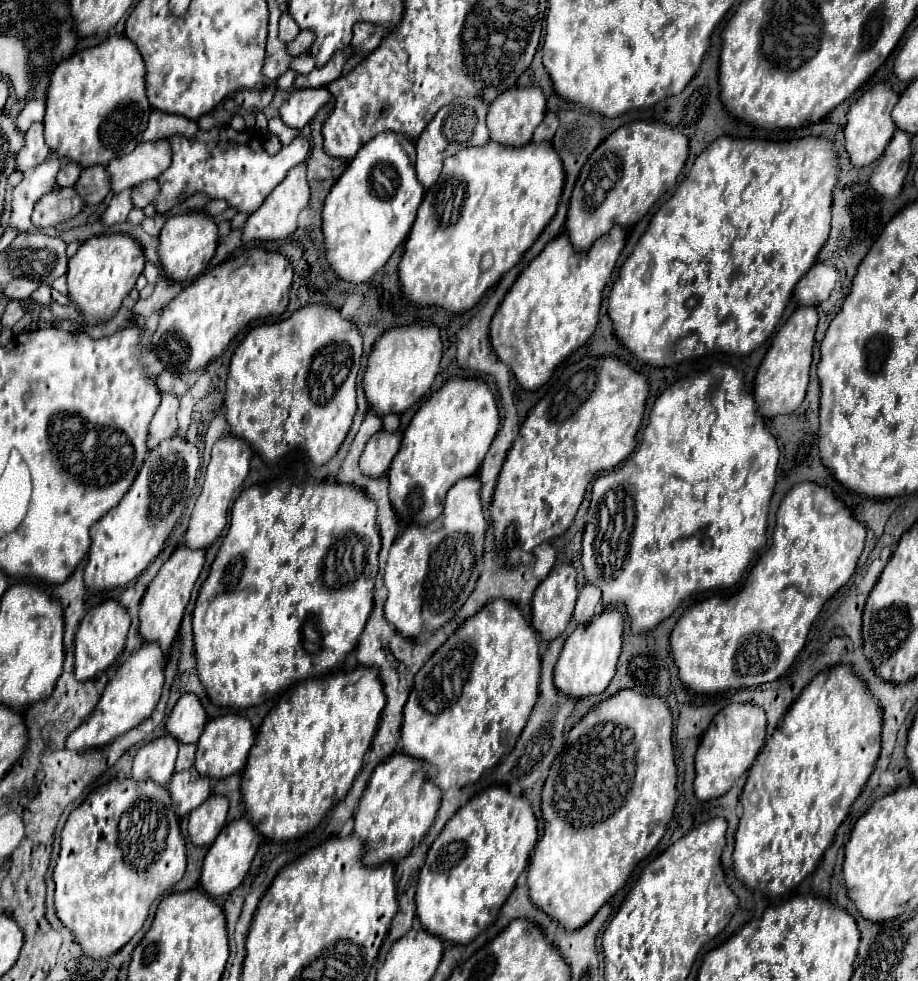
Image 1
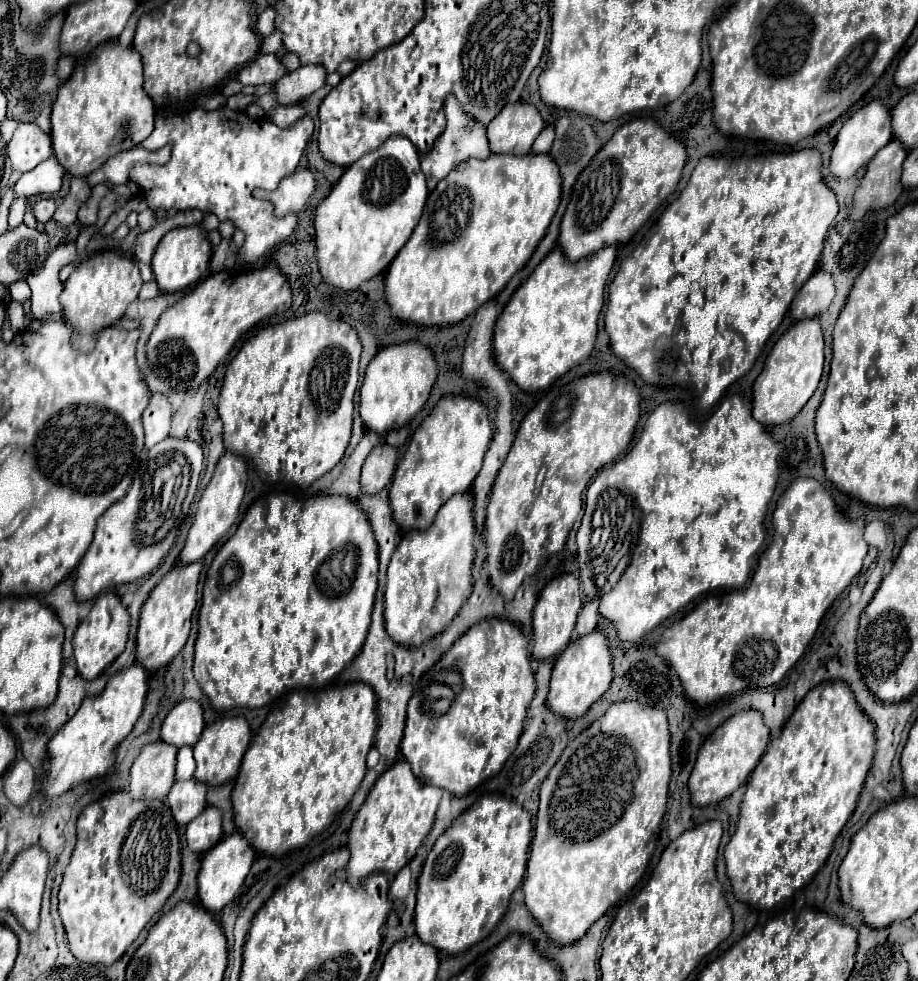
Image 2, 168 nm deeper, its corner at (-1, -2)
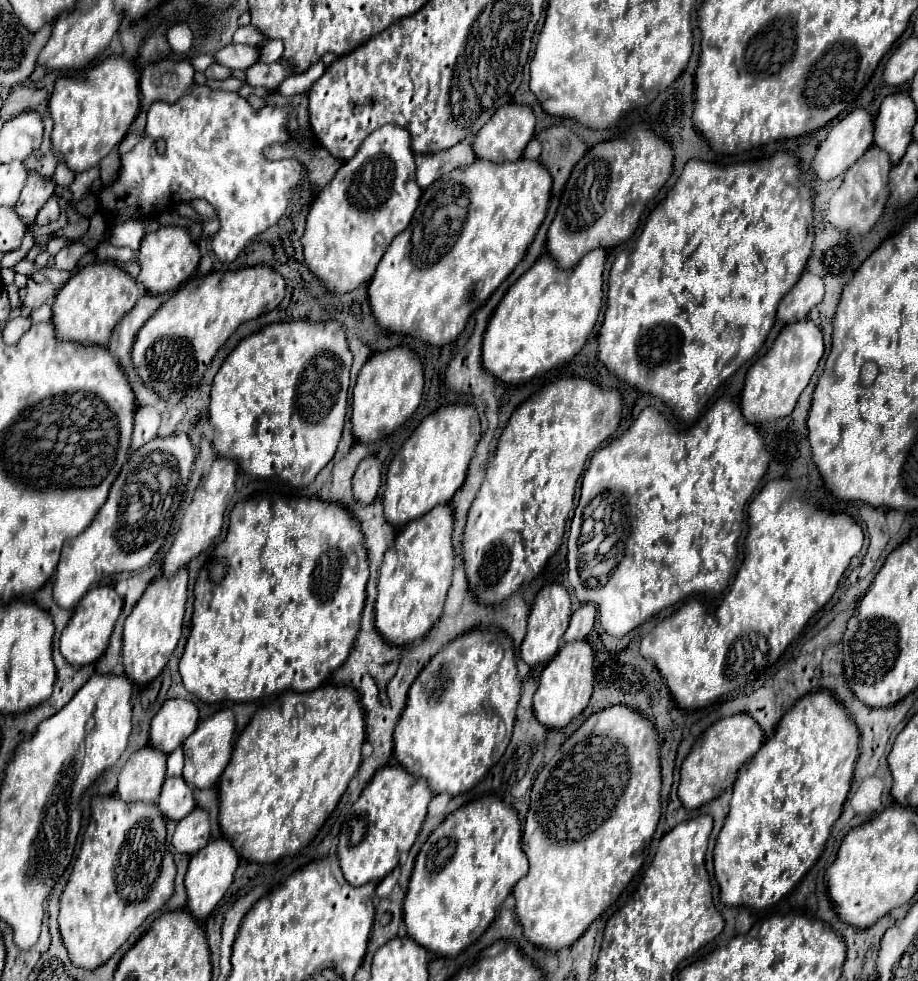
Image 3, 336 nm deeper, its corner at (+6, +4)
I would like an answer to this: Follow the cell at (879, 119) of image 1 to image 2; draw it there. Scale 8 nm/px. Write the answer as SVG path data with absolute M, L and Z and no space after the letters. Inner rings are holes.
M870 101L866 107L862 107L856 115L852 115L844 127L840 129L838 137L834 139L832 157L830 157L830 171L838 179L850 179L860 167L868 165L868 161L892 139L892 127L890 127L890 111L880 101Z

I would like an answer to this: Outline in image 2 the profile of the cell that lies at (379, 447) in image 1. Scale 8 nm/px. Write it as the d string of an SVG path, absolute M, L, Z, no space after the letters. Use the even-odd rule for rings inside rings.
M390 445L376 447L368 455L368 459L364 461L364 467L362 467L362 477L360 477L362 493L366 493L366 495L382 493L392 481L396 459L398 459L398 451L394 447L390 447Z

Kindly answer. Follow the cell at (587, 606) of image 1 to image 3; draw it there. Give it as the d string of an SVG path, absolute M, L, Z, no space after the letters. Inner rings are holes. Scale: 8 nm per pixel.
M591 603L581 605L573 615L571 615L571 623L569 629L563 635L563 641L577 641L577 639L585 639L587 633L591 631L595 623L595 607Z

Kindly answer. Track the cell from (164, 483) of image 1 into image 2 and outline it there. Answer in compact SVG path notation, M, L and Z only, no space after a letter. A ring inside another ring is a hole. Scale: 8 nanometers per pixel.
M168 437L148 451L144 471L132 481L128 493L98 519L94 541L76 567L78 601L96 599L108 587L146 577L160 565L176 539L176 523L184 519L196 495L202 469L202 447L190 439Z

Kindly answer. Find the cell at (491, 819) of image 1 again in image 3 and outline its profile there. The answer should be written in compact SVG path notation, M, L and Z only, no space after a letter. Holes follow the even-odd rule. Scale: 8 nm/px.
M491 795L459 807L429 835L415 859L415 869L403 905L407 935L431 953L443 957L459 955L467 945L475 943L483 935L495 919L503 899L511 893L513 885L527 873L527 869L527 857L521 849L521 821L513 807L507 807L499 801L499 797Z

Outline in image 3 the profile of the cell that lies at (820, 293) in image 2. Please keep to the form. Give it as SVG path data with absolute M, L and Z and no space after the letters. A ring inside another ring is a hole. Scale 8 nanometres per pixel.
M805 271L797 285L779 301L777 319L783 323L795 323L807 317L807 313L823 299L823 279Z

